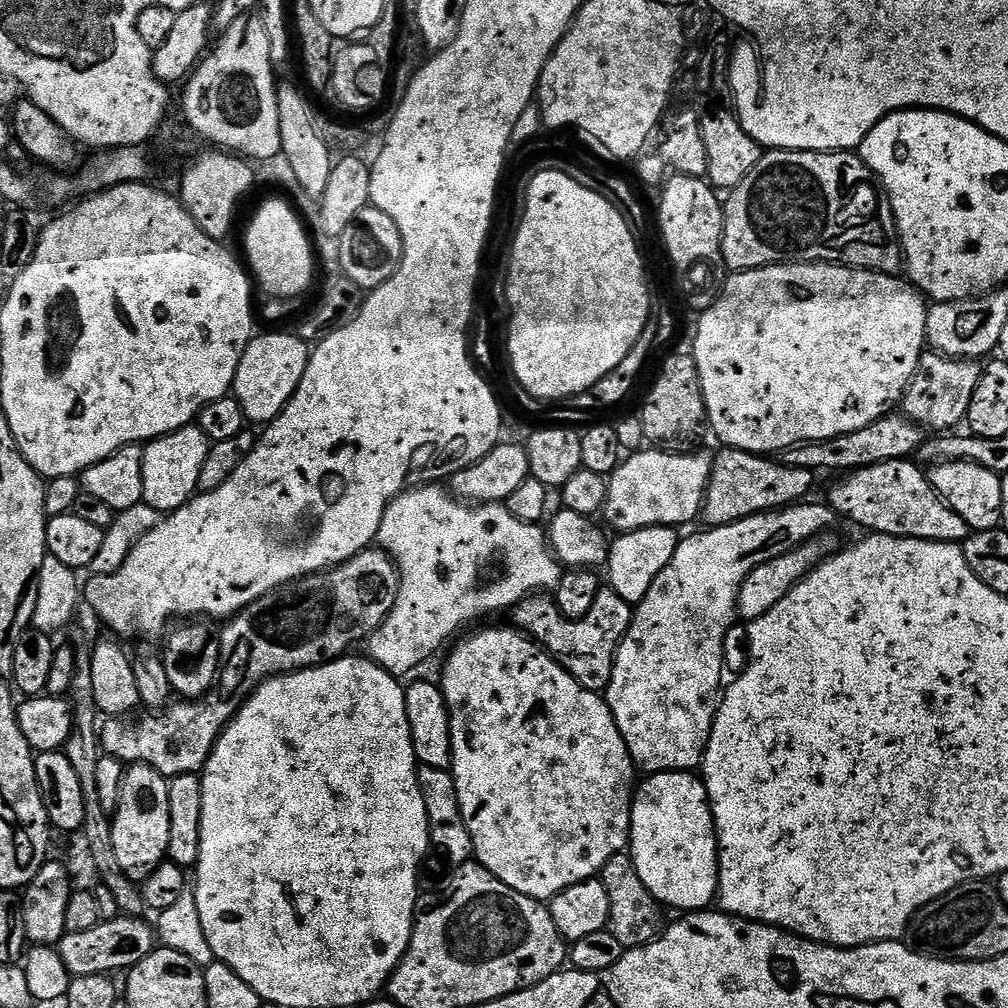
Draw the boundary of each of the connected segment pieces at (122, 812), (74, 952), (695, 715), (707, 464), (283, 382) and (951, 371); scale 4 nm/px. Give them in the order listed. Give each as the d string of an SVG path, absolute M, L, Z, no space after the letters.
M134 764L125 771L120 803L111 817L115 857L126 878L142 882L164 863L170 846L169 781L149 764Z
M115 916L113 920L101 920L94 930L65 932L60 939L58 951L62 962L66 962L69 976L98 976L117 974L130 970L142 958L146 958L157 947L158 937L153 925L139 916Z
M797 502L788 505L787 508L778 508L771 512L760 512L756 516L748 516L745 520L739 520L733 524L724 524L721 528L709 527L708 532L696 532L693 536L686 535L679 541L676 553L670 558L669 564L656 578L653 579L653 585L649 592L642 598L640 604L635 605L632 613L632 625L628 628L628 633L624 635L616 650L616 661L612 664L612 677L606 689L606 699L608 708L612 712L614 722L626 742L626 746L632 755L632 763L637 769L645 768L645 773L653 772L692 772L699 769L704 763L704 751L708 745L708 739L712 733L712 724L716 720L716 709L718 707L718 697L722 692L722 683L720 679L724 676L724 643L728 640L728 631L732 628L732 623L737 623L738 613L736 603L742 582L750 573L778 558L787 552L793 552L798 545L804 544L808 540L814 540L817 536L827 533L832 523L838 520L831 504L821 502L821 504L808 504L809 502Z
M663 450L637 451L628 457L615 469L609 477L607 500L604 503L603 519L616 529L617 533L632 532L646 527L670 526L682 527L701 515L704 495L710 482L713 457L704 452L669 453Z
M268 330L265 336L253 335L232 384L232 392L242 406L245 421L252 423L253 420L259 426L267 426L280 417L281 410L298 390L308 365L309 345L299 335L280 331L284 330Z
M925 351L920 357L916 373L908 383L908 391L902 401L903 415L919 424L921 429L937 428L940 434L947 433L955 424L963 425L968 419L970 402L974 390L980 381L982 368L974 360L957 360L950 356L941 356L938 352Z

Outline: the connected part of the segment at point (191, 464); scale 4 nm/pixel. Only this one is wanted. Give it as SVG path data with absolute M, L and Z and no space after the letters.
M199 426L179 428L168 436L145 443L142 451L143 503L161 514L177 512L198 492L198 474L202 474L202 462L206 462L210 441L208 435Z

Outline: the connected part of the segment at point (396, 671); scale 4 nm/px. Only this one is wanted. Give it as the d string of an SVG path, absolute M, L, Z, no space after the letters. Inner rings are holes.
M414 488L389 504L380 523L378 544L391 556L400 573L400 589L390 614L366 641L367 659L397 678L404 678L407 672L426 663L459 628L466 627L471 620L480 620L487 612L515 609L528 596L555 590L562 575L562 565L549 547L549 539L540 524L527 524L514 518L503 503L465 506L445 489L444 493L440 488ZM488 552L492 556L504 556L500 560L504 573L484 588L480 575L484 572Z

